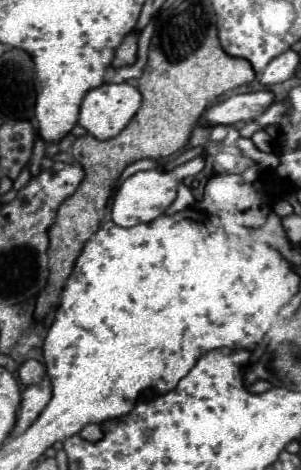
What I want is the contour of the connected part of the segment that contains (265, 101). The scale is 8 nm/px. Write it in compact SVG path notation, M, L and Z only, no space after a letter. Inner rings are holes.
M263 90L263 92L247 92L247 94L233 94L225 98L219 104L213 104L207 108L203 114L205 122L203 126L235 126L237 122L249 122L261 116L271 104L273 104L273 94Z

